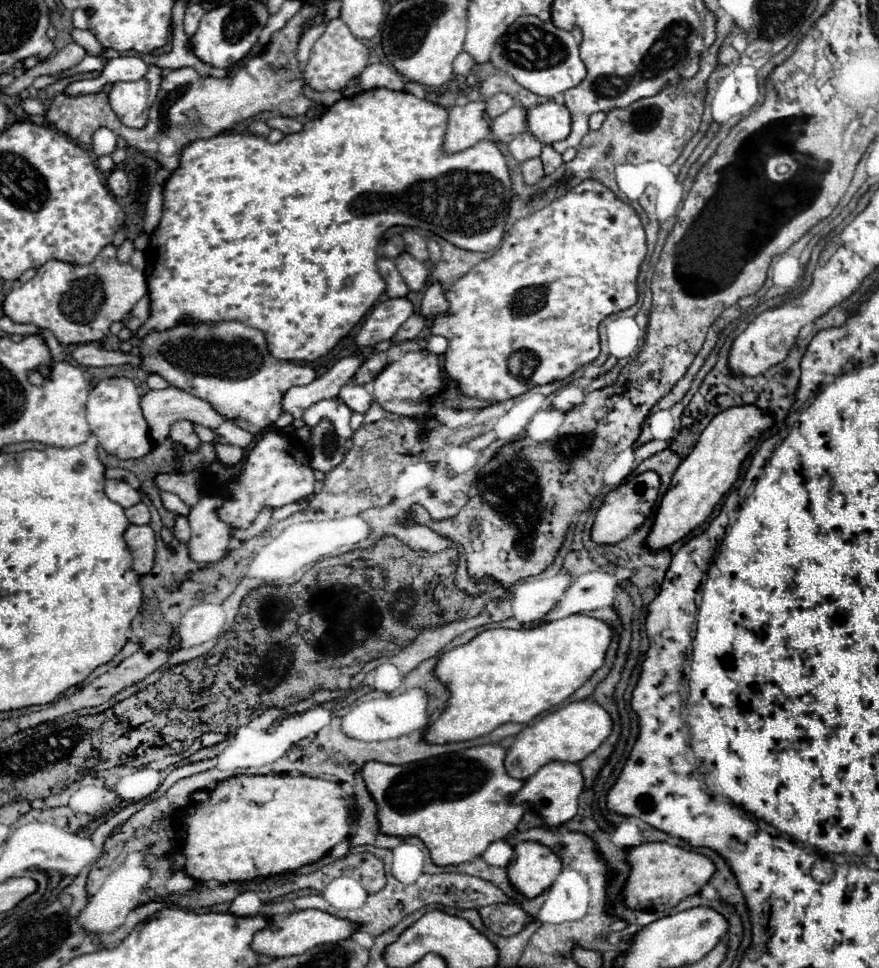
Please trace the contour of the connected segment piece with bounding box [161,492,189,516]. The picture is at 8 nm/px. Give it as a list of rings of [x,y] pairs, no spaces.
[[[161,492],[161,502],[163,506],[169,510],[169,512],[175,512],[175,514],[183,514],[187,516],[189,514],[189,508],[175,496],[175,494],[169,494],[169,492]]]

